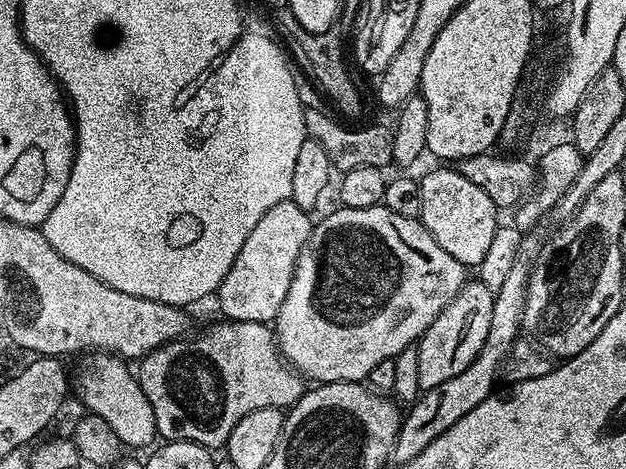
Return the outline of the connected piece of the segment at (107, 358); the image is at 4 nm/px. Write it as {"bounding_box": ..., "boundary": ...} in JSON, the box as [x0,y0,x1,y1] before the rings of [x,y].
{"bounding_box":[78,352,158,447],"boundary":[[[98,352],[91,358],[94,359],[87,364],[86,370],[78,374],[78,394],[86,405],[85,409],[105,420],[112,427],[112,432],[120,436],[123,447],[148,445],[158,434],[156,416],[137,377],[126,367],[129,365],[123,359],[113,354]]]}

